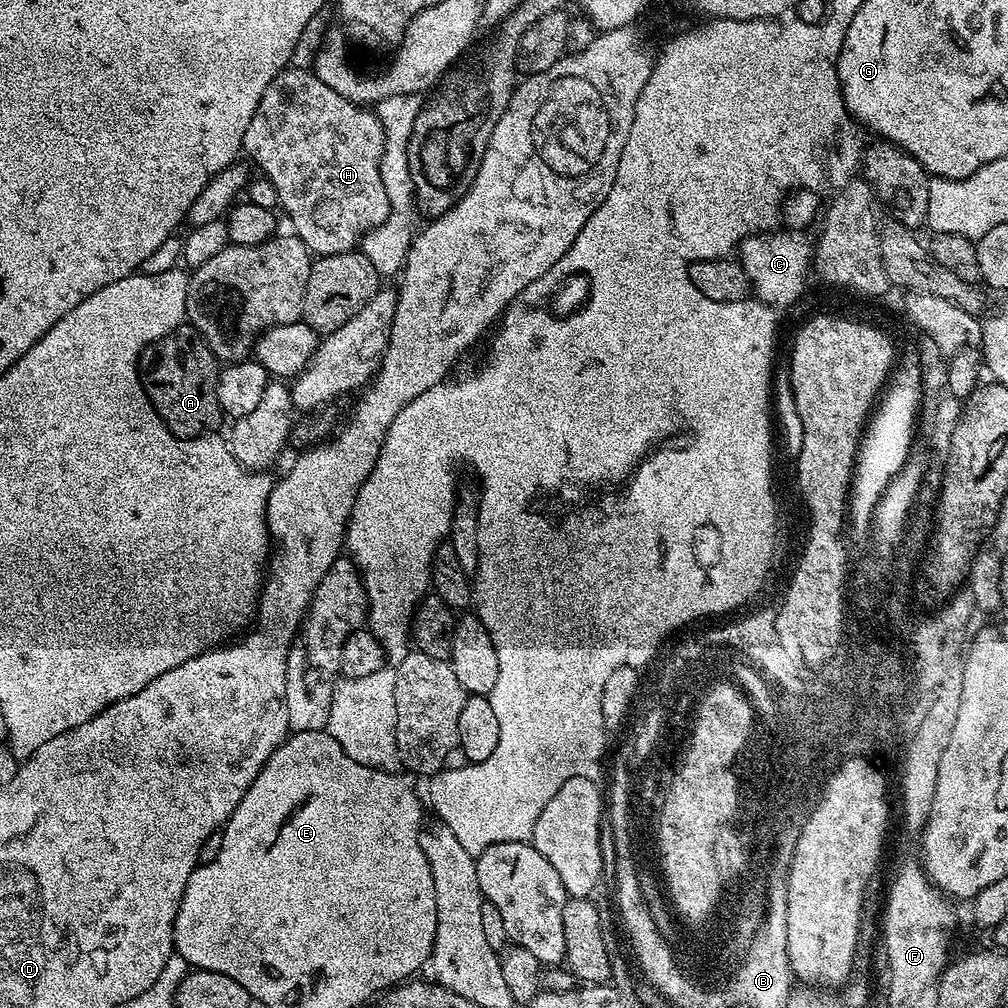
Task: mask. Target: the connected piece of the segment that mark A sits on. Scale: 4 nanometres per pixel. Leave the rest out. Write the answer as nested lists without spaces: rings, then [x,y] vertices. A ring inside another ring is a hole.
[[[181,326],[169,336],[144,349],[138,365],[144,381],[144,392],[156,407],[156,413],[164,419],[164,425],[176,436],[193,440],[196,436],[207,436],[217,431],[216,427],[226,420],[218,402],[218,378],[221,365],[215,354],[208,349],[200,333],[188,326]]]

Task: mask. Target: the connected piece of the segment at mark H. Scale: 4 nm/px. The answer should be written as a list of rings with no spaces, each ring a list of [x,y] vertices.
[[[289,66],[266,86],[258,102],[258,110],[254,110],[254,118],[250,118],[250,126],[246,126],[243,151],[249,152],[261,168],[259,171],[275,182],[280,182],[292,171],[302,171],[304,164],[316,164],[316,196],[284,194],[279,197],[279,207],[288,211],[292,219],[291,231],[307,246],[313,257],[319,258],[353,251],[361,243],[363,233],[387,222],[388,215],[392,213],[392,203],[386,194],[380,169],[384,127],[379,116],[367,107],[342,98],[342,94],[330,90],[330,86],[322,82],[315,72],[304,68]]]

